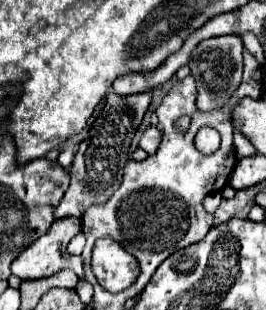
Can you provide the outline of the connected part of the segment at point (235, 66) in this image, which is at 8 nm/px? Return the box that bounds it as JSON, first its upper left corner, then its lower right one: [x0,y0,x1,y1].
[189,36,243,110]

